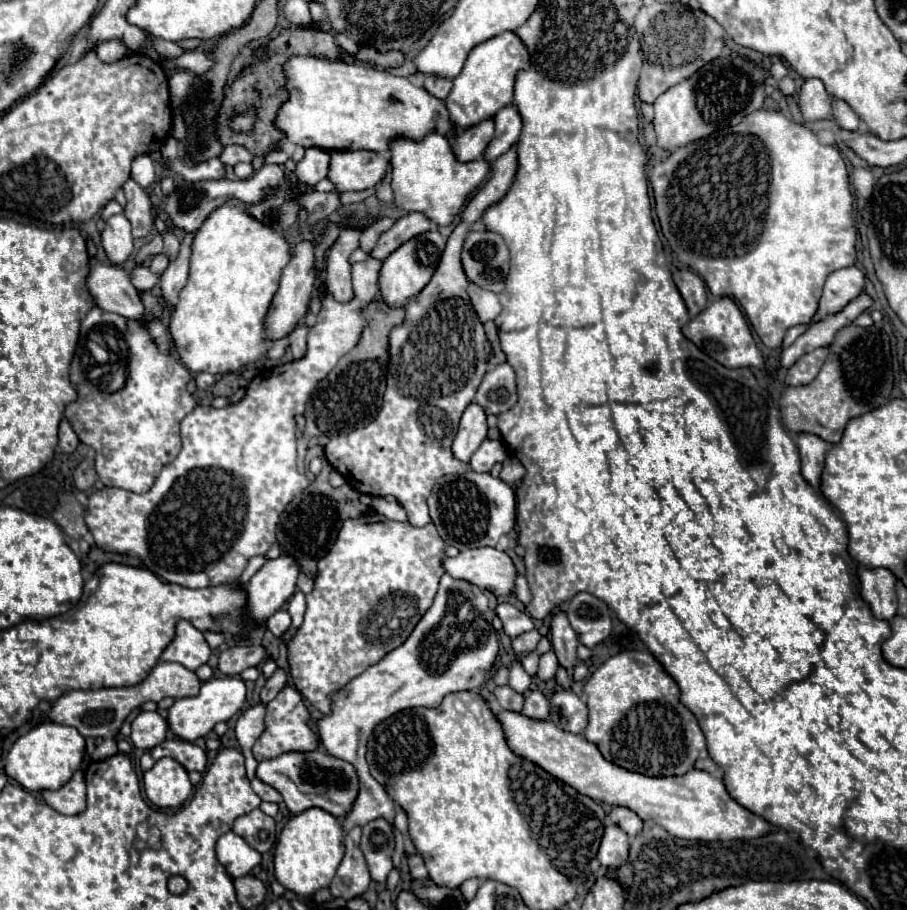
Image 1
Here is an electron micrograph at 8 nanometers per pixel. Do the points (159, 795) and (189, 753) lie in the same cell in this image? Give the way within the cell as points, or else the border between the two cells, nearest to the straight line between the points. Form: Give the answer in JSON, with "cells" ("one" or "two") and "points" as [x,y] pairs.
{"cells":"two","points":[[156,761],[164,757],[174,758],[177,762],[179,762],[179,764],[181,764],[181,766],[183,766],[185,770],[187,770],[188,773]]}

